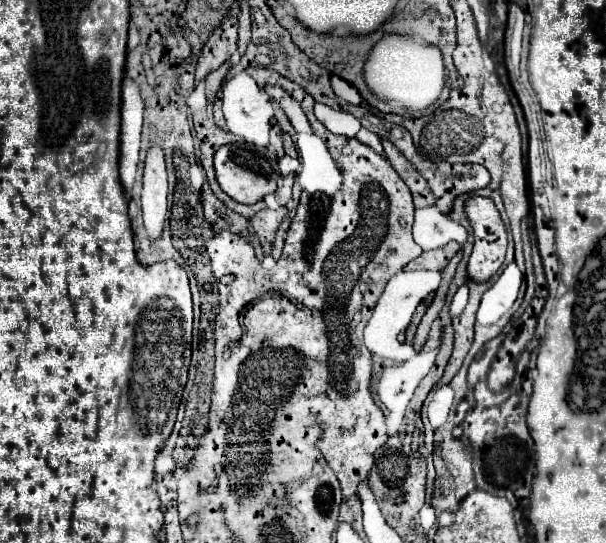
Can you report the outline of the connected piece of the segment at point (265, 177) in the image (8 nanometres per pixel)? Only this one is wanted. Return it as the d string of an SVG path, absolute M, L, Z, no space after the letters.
M245 141L231 143L215 153L215 175L221 189L237 203L253 205L263 199L267 193L275 193L277 181L281 177L277 167L277 155L271 153L267 147L255 147Z

